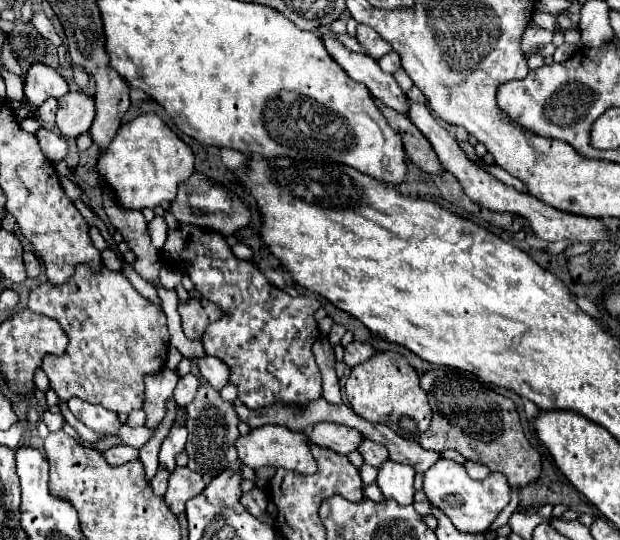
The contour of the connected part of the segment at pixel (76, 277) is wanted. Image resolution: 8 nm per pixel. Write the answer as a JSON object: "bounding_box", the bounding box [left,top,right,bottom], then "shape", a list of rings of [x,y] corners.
{"bounding_box":[29,266,169,414],"shape":[[[79,266],[65,284],[53,286],[49,282],[37,286],[29,296],[29,310],[45,314],[61,324],[69,336],[69,346],[63,356],[45,356],[43,370],[51,382],[51,388],[59,400],[67,402],[73,396],[89,400],[91,404],[101,404],[107,410],[125,414],[131,410],[141,410],[145,400],[145,376],[159,374],[167,360],[169,330],[167,318],[161,306],[155,306],[143,298],[121,272],[91,272],[87,266]]]}

